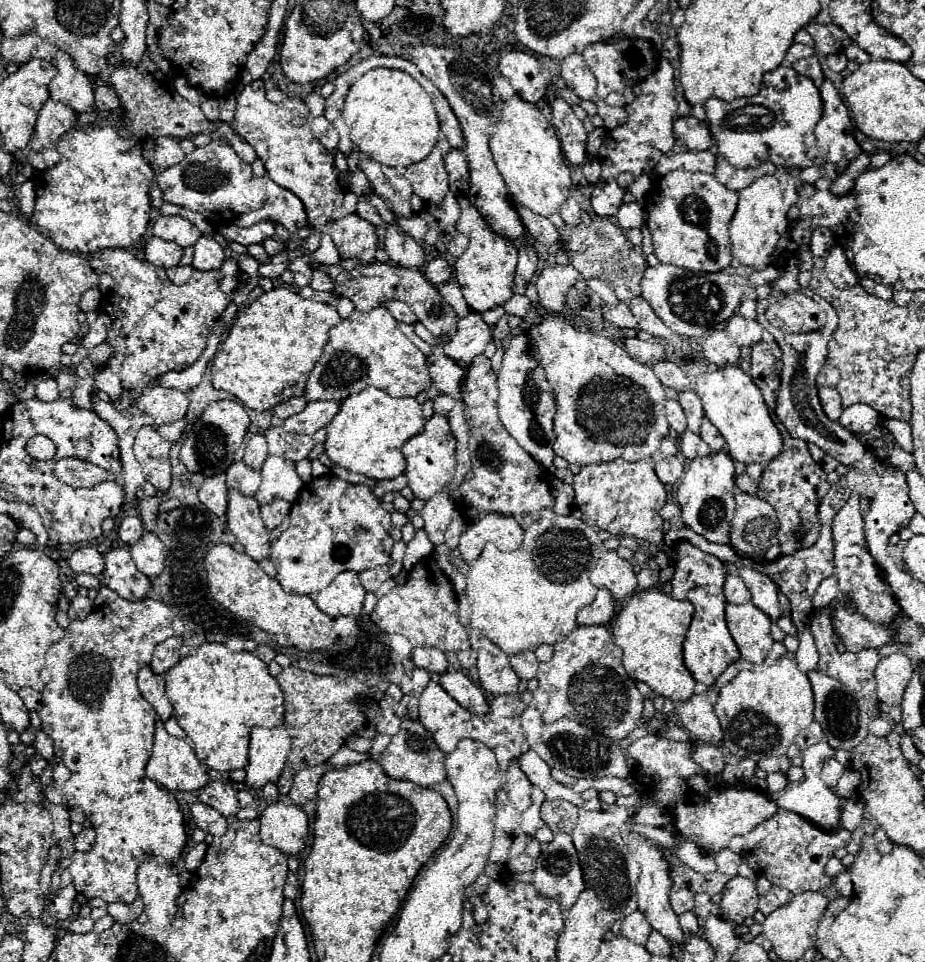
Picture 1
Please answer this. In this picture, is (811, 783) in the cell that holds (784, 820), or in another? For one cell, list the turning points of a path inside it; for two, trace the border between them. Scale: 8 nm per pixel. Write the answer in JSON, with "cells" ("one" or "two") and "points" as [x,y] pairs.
{"cells":"two","points":[[778,809],[792,811],[799,815],[799,817],[806,819],[811,825],[827,833],[836,833],[842,828]]}

